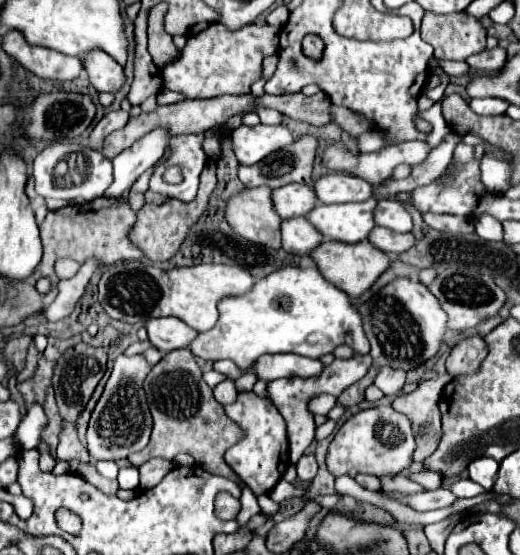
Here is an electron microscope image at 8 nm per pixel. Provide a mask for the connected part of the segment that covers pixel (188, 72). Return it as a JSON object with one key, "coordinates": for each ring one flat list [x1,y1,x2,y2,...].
{"coordinates":[[210,24,200,34,194,34,188,38,176,62,170,62,162,68,164,88,180,92,188,99,208,99,222,96,222,94,246,94,250,92,250,86,256,82,256,78,260,78,262,74,262,60,268,54,276,54,276,52,278,52,278,28,276,26,248,24,238,30,228,30,222,24]]}

